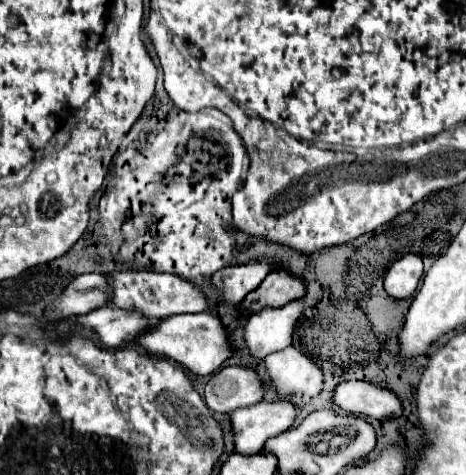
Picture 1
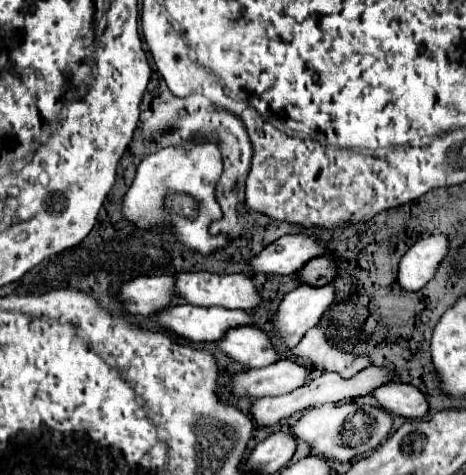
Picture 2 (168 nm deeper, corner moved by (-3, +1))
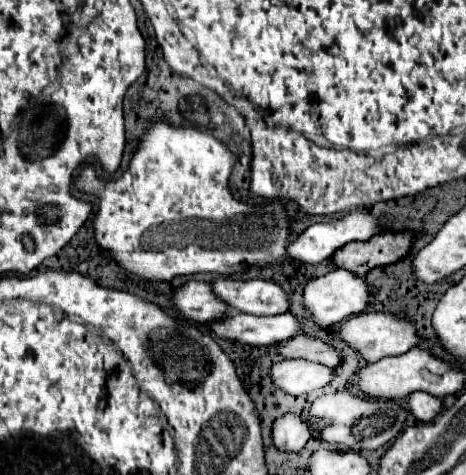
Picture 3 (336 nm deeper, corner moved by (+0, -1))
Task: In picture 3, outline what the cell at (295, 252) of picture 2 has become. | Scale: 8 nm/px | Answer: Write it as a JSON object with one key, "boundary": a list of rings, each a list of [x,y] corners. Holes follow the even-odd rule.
{"boundary":[[[350,212],[342,220],[332,220],[332,222],[326,222],[326,224],[314,224],[314,226],[306,228],[302,234],[298,234],[286,246],[286,256],[296,260],[296,262],[302,262],[302,264],[320,264],[322,260],[330,258],[332,252],[342,248],[344,244],[358,242],[358,240],[370,240],[378,232],[380,232],[380,226],[370,214],[366,214],[366,212]]]}

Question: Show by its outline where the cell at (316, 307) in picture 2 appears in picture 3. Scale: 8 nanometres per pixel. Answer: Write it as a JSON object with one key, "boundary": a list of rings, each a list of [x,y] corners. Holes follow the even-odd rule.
{"boundary":[[[332,270],[326,276],[314,278],[306,284],[302,304],[304,304],[304,310],[310,312],[316,328],[330,328],[330,326],[350,318],[352,314],[362,312],[368,306],[368,302],[372,300],[372,296],[374,294],[368,292],[368,284],[364,282],[364,278],[352,276],[346,270]]]}

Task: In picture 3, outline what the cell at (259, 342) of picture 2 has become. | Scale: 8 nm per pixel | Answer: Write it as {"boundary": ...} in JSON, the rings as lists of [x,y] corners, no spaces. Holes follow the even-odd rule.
{"boundary":[[[294,336],[284,344],[280,342],[274,344],[272,348],[280,358],[302,358],[308,362],[326,364],[330,368],[336,368],[338,364],[342,364],[342,358],[338,356],[338,352],[332,346],[316,340],[314,336]]]}

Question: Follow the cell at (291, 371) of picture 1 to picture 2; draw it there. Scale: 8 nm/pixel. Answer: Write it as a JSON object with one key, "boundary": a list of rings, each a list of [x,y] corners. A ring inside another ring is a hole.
{"boundary":[[[311,328],[305,338],[291,350],[291,356],[299,362],[311,360],[319,372],[339,372],[349,378],[371,366],[369,354],[355,354],[341,350],[323,328]]]}

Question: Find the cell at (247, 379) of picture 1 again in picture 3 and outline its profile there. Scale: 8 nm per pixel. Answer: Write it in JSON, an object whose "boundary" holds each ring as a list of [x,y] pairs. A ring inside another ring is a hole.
{"boundary":[[[282,360],[272,364],[270,380],[292,396],[304,396],[326,386],[332,380],[332,368],[306,360]]]}

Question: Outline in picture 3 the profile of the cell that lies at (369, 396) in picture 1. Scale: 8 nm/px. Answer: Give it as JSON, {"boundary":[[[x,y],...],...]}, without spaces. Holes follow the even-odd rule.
{"boundary":[[[412,392],[408,398],[406,398],[406,408],[408,412],[416,418],[416,420],[422,420],[422,422],[432,422],[440,410],[442,410],[442,400],[440,398],[434,398],[426,392]]]}

